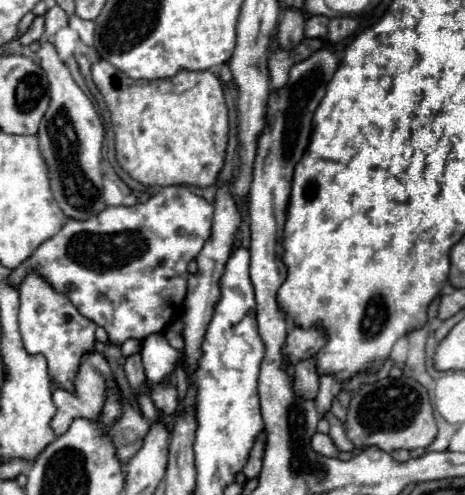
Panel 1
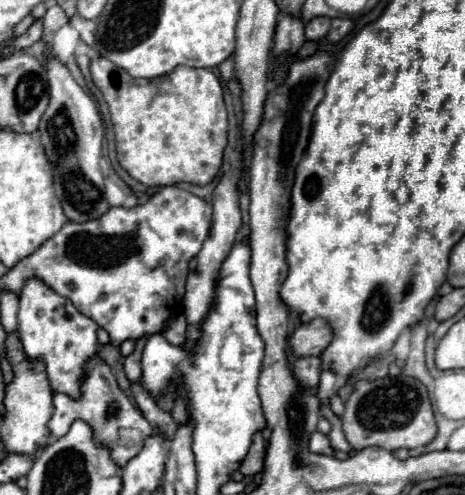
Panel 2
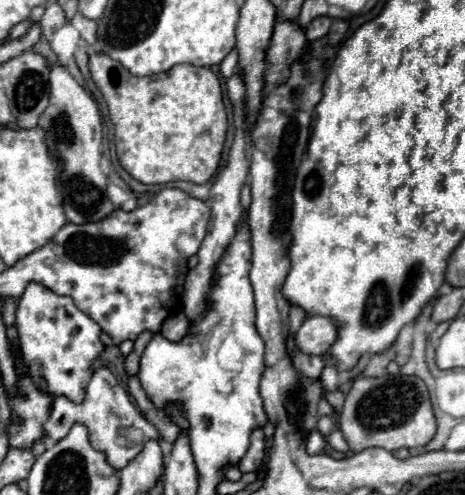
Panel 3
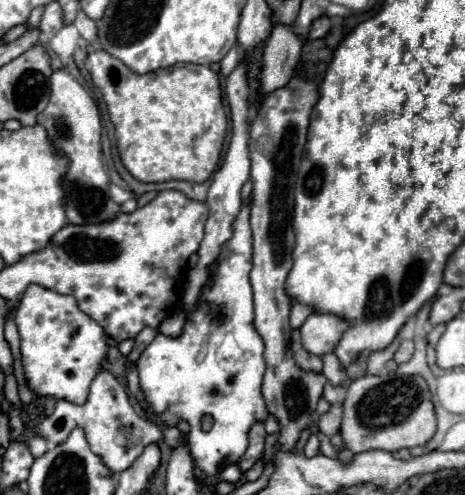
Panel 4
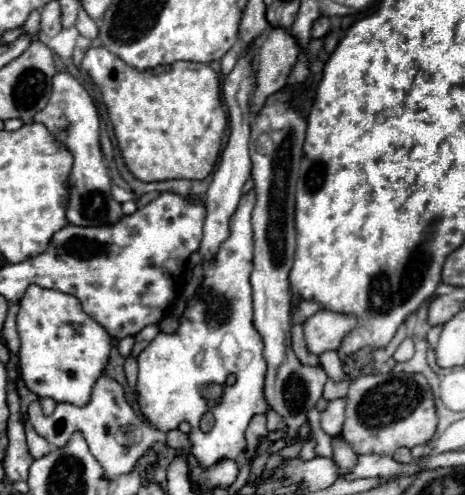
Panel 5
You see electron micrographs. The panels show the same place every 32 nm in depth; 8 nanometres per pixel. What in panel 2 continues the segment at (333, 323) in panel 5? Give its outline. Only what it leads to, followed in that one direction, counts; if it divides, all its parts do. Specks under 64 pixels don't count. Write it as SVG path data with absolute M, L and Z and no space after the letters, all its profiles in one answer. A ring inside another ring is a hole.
M316 318L300 324L290 342L296 356L320 356L322 350L332 342L332 328L326 320Z

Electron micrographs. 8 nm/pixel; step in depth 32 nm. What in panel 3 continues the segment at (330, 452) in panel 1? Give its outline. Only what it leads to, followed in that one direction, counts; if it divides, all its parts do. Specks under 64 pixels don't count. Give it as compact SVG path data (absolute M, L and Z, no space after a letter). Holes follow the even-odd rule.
M314 430L314 432L308 436L306 452L308 452L308 454L320 454L320 452L324 452L324 446L326 446L324 436L322 436L318 430Z

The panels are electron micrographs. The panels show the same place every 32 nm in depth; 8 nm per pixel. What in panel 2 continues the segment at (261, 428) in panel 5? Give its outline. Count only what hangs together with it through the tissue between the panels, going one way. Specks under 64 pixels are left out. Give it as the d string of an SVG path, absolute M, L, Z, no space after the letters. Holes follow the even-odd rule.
M256 432L252 438L252 446L240 464L240 472L244 476L256 476L264 468L264 456L266 456L266 442L262 438L262 432Z

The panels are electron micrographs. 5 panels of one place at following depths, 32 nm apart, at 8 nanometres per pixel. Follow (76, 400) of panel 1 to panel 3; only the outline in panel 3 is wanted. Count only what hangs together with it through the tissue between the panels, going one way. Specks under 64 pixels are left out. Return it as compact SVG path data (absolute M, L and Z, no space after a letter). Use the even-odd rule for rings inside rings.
M98 366L88 388L86 388L86 398L82 404L74 404L64 396L58 396L52 404L52 412L48 416L48 420L44 422L44 436L50 442L60 442L70 428L80 422L88 428L88 438L94 450L104 452L106 462L114 468L114 470L122 470L128 462L132 462L144 448L144 444L148 440L158 440L160 434L154 428L152 422L148 422L130 402L126 390L118 384L116 376L104 368Z

